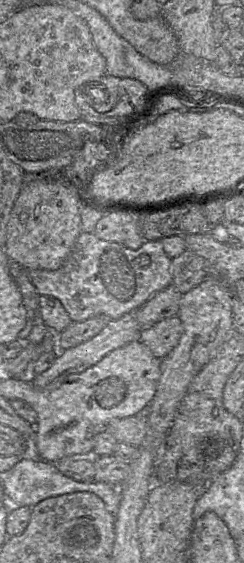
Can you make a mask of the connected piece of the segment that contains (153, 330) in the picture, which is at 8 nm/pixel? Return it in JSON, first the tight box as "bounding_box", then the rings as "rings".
{"bounding_box":[138,316,182,359],"rings":[[[174,316],[142,329],[138,340],[147,346],[155,357],[163,359],[178,344],[182,333],[182,322],[178,316]]]}

